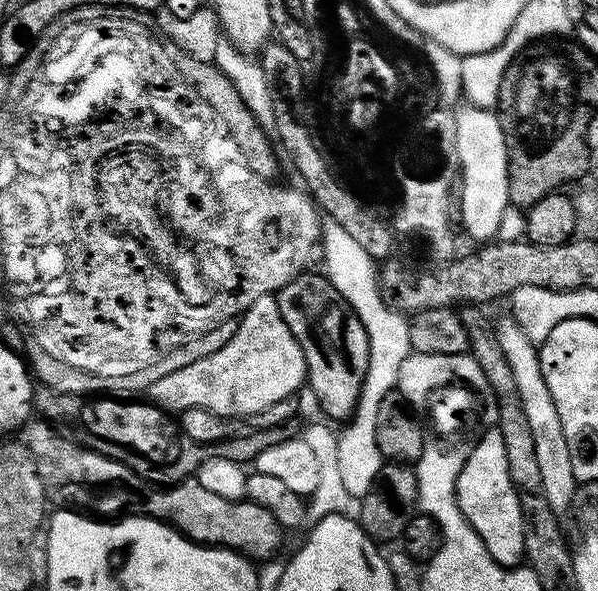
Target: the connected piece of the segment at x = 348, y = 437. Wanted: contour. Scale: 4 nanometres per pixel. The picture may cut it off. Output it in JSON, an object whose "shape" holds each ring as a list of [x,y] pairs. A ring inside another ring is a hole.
{"shape":[[[332,221],[321,228],[319,251],[325,258],[323,274],[339,289],[339,293],[349,302],[350,309],[359,317],[363,329],[367,331],[369,342],[369,364],[363,377],[361,392],[353,414],[337,436],[340,479],[344,488],[354,500],[359,501],[371,489],[375,473],[379,473],[383,456],[375,441],[375,421],[379,418],[379,404],[395,390],[399,377],[399,365],[411,353],[409,346],[409,319],[401,311],[391,308],[382,292],[379,282],[379,267],[372,257],[343,230],[343,225]]]}

